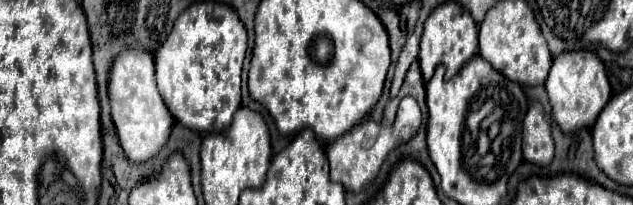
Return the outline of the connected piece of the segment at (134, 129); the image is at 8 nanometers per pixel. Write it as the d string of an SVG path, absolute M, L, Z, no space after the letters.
M140 49L122 51L120 57L116 57L110 71L108 97L112 107L112 121L116 125L116 135L120 139L126 157L134 165L152 161L166 145L174 125L174 119L156 89L154 57L148 51L140 51Z

